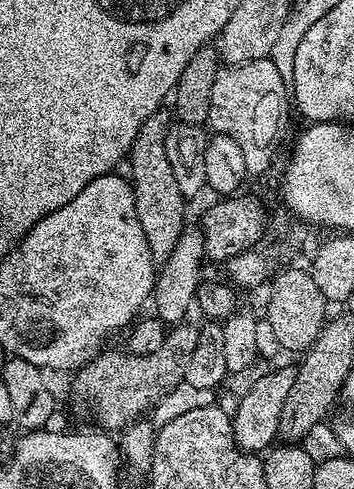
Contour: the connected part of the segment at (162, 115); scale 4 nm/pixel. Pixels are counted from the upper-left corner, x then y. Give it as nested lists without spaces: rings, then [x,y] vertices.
[[[161,109],[153,113],[141,125],[129,156],[131,165],[129,179],[131,188],[135,190],[137,219],[141,221],[141,229],[145,229],[145,239],[149,241],[149,253],[153,253],[156,264],[159,265],[166,261],[173,253],[173,249],[177,249],[178,238],[181,237],[187,223],[185,221],[188,204],[177,185],[173,168],[169,165],[169,156],[165,153],[167,128],[172,122],[173,115],[170,110]]]

